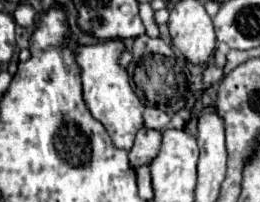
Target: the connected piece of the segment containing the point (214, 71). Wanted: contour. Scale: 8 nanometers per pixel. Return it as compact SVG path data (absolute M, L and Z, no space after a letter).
M218 55L216 61L206 67L206 71L204 71L204 83L206 83L206 85L218 83L218 81L222 79L222 75L224 75L224 71L222 71L222 69L224 69L224 63L226 63L226 57Z

